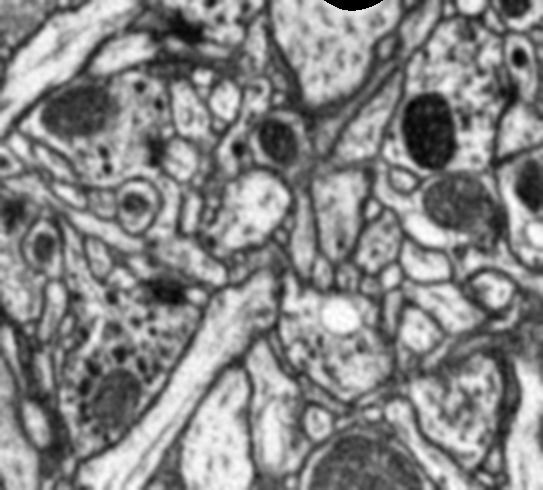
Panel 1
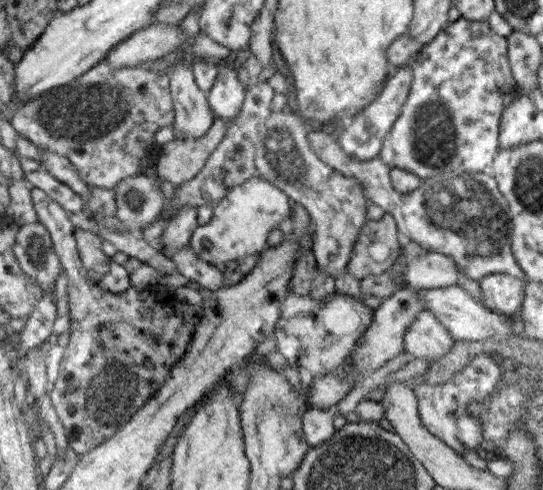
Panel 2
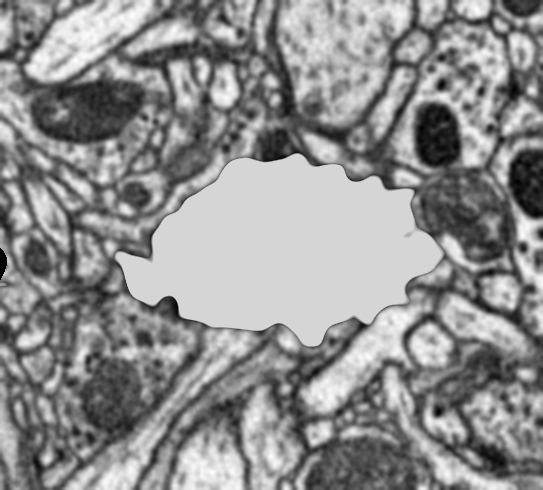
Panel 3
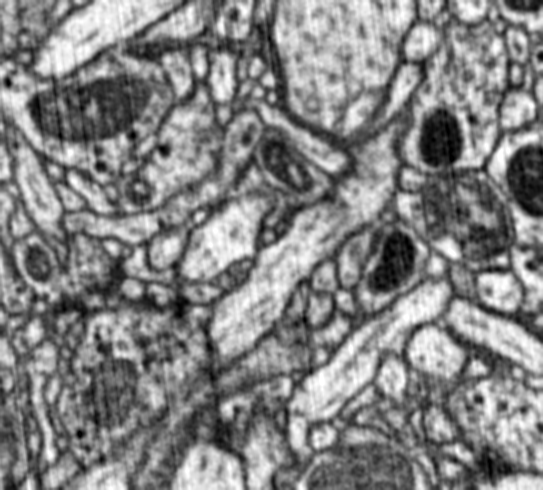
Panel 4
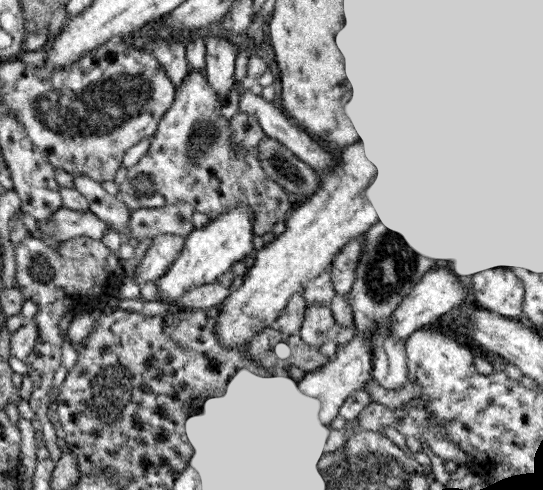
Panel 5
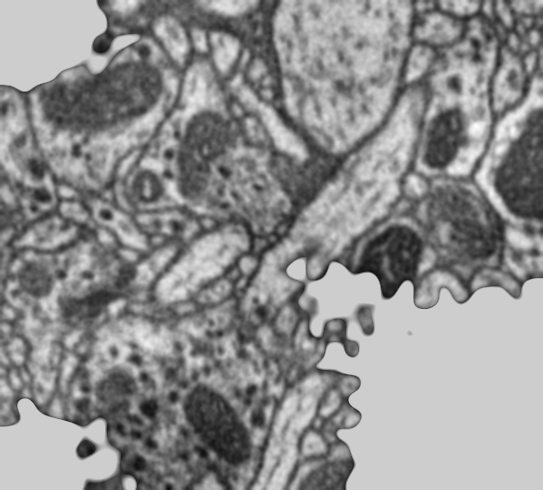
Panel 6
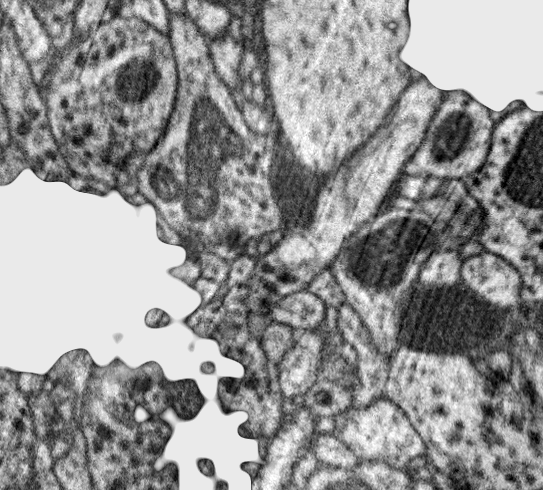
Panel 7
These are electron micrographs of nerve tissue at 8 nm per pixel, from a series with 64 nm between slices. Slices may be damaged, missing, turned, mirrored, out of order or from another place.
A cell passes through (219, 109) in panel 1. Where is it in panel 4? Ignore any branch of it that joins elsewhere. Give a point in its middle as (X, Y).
(222, 82)

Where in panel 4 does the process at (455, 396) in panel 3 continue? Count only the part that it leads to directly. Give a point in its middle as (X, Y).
(438, 425)

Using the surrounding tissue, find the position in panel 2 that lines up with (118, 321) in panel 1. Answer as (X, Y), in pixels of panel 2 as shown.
(112, 319)

